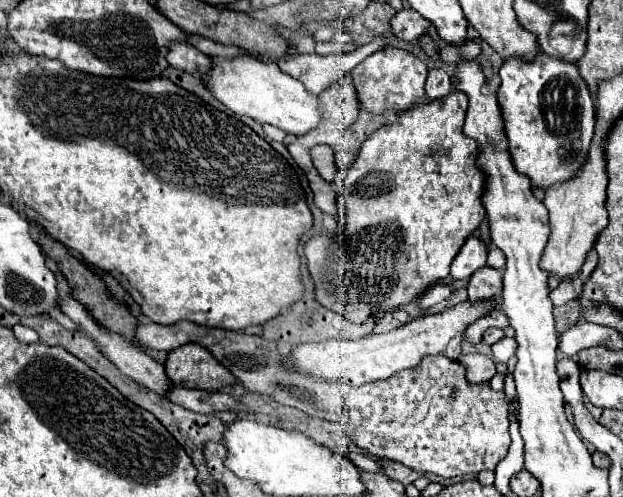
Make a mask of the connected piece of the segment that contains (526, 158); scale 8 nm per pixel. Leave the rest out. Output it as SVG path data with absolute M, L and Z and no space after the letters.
M540 50L534 60L528 58L520 60L518 56L504 58L504 64L498 74L502 84L496 94L504 112L510 154L518 172L530 176L532 184L540 188L548 188L550 184L574 176L574 172L578 172L578 168L586 160L586 152L590 148L590 140L594 134L594 102L588 84L582 80L578 68L572 62L566 62Z

